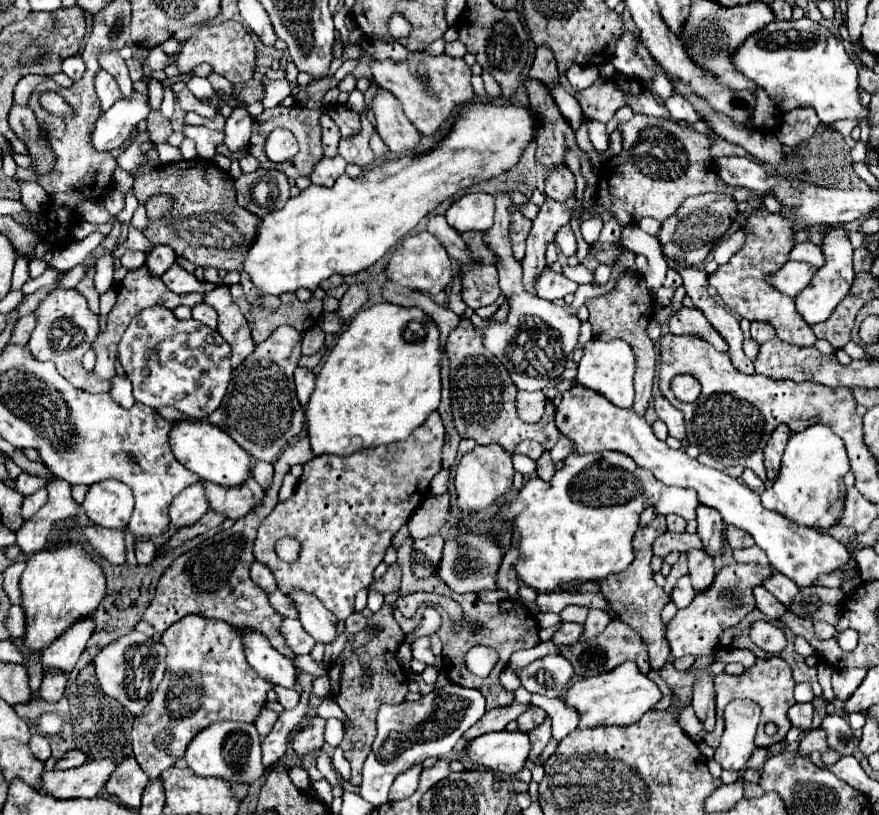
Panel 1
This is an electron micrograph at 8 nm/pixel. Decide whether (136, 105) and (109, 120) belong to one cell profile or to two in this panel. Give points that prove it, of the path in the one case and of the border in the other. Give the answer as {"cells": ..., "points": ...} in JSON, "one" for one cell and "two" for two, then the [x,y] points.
{"cells":"one","points":[[122,116]]}

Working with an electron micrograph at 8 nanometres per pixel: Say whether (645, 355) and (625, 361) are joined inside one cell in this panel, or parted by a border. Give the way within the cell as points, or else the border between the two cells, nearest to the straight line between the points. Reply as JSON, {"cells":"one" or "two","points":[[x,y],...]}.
{"cells":"two","points":[[594,337],[605,341],[622,339],[632,347],[632,351],[634,351],[636,356],[636,370],[633,376],[635,397],[631,408]]}

